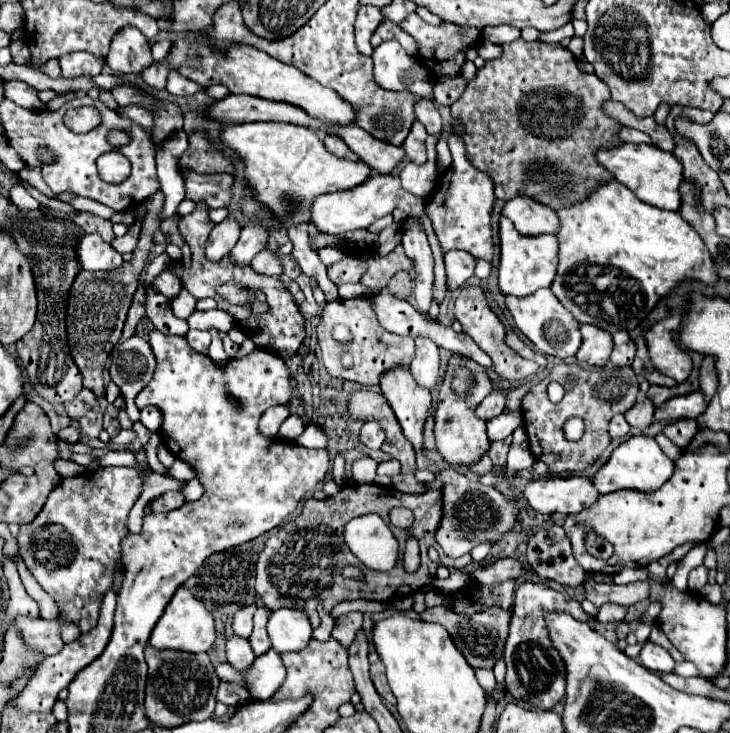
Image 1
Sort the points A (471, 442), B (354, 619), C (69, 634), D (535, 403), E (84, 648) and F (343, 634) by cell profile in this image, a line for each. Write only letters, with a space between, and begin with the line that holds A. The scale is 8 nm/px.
A
B F
C
D
E

